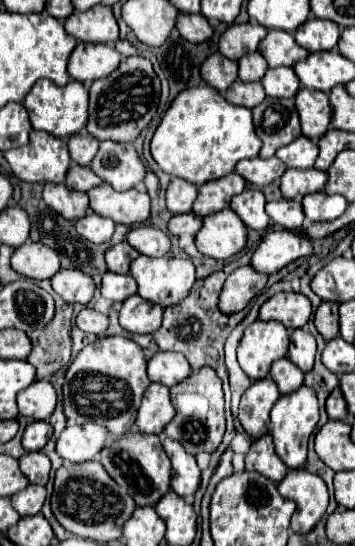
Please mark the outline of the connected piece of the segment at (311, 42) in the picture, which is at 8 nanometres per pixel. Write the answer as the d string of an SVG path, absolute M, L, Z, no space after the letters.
M309 18L305 24L301 24L301 28L297 28L295 40L299 46L307 48L309 52L331 50L337 46L339 26L329 22L329 20Z

